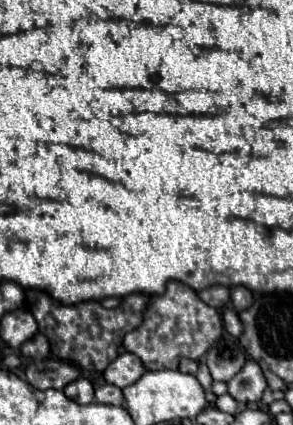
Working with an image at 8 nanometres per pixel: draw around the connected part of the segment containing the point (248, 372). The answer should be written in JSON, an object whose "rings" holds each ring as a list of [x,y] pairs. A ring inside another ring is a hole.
{"rings":[[[248,359],[242,371],[228,381],[228,395],[232,395],[240,403],[248,403],[248,401],[252,403],[252,401],[260,401],[262,391],[266,387],[268,385],[262,369],[258,367],[258,363],[254,363],[254,359]]]}

